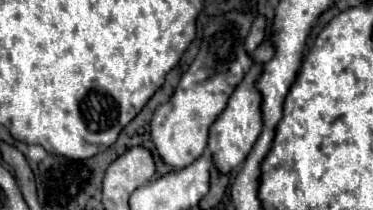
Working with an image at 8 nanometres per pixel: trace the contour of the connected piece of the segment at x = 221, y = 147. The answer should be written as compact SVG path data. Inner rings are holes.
M255 64L245 74L241 84L235 88L235 92L231 94L223 114L219 114L219 118L209 128L209 152L211 152L213 164L217 166L219 172L231 172L239 164L243 164L247 154L251 152L257 136L261 134L261 128L263 128L261 94L255 90L255 80L259 78L259 74L261 74L261 64Z

